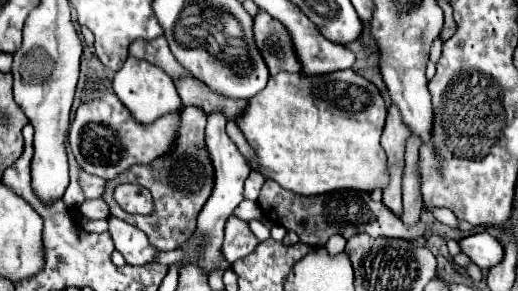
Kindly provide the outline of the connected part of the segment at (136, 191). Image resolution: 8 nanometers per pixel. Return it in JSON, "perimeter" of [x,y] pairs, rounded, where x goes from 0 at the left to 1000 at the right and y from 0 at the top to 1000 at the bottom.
{"perimeter":[[[255,629],[228,636],[224,656],[220,656],[220,684],[247,732],[274,732],[274,739],[297,732],[293,670],[274,636],[263,636],[263,629],[259,636]]]}

